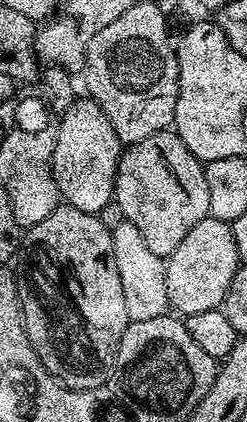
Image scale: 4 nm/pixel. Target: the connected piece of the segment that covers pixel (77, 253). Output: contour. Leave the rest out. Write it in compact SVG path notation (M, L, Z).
M58 205L50 217L38 221L38 225L27 228L20 240L18 252L18 278L20 281L20 300L22 301L22 313L26 321L26 333L30 337L30 345L38 353L42 365L52 376L60 380L66 387L72 387L76 391L92 391L100 387L104 382L109 382L116 365L118 345L122 341L122 333L129 325L129 317L126 313L126 296L122 293L122 277L118 277L118 265L114 261L114 245L112 244L112 232L102 225L99 215L82 213L82 209L74 209L67 205Z

